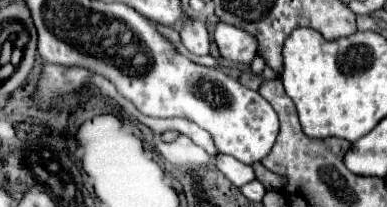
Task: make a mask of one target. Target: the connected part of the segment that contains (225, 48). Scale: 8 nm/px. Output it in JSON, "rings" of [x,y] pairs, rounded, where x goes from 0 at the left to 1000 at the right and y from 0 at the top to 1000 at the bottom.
{"rings":[[[561,111],[550,188],[556,188],[556,217],[566,227],[571,275],[607,304],[649,314],[664,256],[664,198],[649,159],[612,130],[592,130],[581,111]]]}

